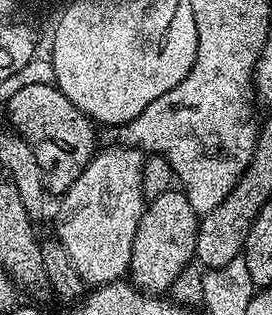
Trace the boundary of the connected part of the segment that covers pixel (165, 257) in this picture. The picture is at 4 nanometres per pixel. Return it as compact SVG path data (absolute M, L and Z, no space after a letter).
M180 190L164 192L146 203L131 246L128 275L134 287L146 293L168 293L171 282L183 274L187 265L194 263L198 221L199 214Z

